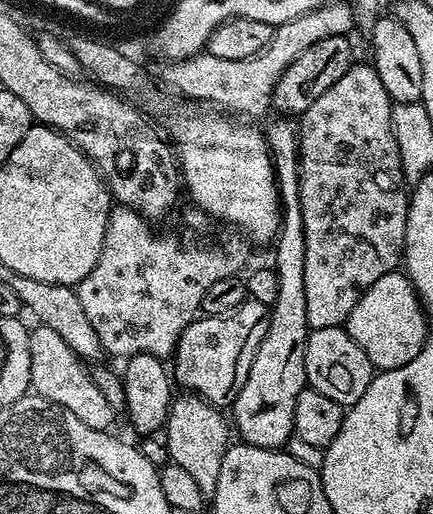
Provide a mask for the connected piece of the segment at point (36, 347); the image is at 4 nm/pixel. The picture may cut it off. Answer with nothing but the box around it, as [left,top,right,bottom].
[28,324,118,430]

